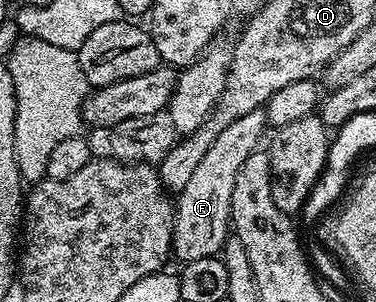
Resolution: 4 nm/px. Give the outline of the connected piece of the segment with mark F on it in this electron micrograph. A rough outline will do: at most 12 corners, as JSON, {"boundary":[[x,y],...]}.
{"boundary":[[260,108],[235,119],[177,193],[172,252],[216,256],[234,181],[259,147]]}

